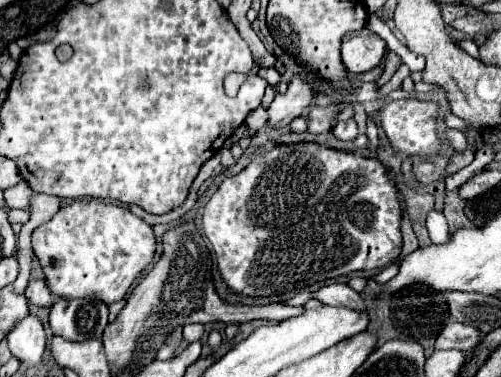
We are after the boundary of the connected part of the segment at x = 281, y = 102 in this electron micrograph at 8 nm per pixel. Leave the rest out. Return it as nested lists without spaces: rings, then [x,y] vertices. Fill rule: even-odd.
[[[293,78],[285,94],[277,94],[267,108],[267,124],[271,128],[283,128],[301,116],[311,104],[311,88],[301,80]]]

